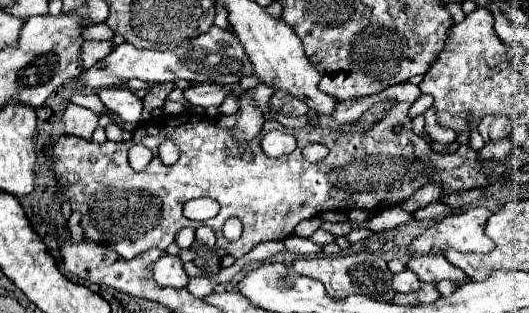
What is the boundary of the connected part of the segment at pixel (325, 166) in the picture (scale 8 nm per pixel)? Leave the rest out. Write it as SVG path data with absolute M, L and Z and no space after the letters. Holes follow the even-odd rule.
M399 83L399 85L387 87L385 91L381 91L377 95L351 99L351 101L341 101L341 103L337 103L337 109L333 111L333 115L319 117L317 125L307 125L301 131L291 129L291 133L297 139L297 149L293 153L285 155L285 157L279 157L279 159L261 157L261 141L259 141L261 133L259 133L249 145L243 145L245 149L251 149L255 153L255 161L245 163L241 159L241 145L233 139L231 129L221 129L207 117L197 119L197 115L187 113L187 115L181 115L181 117L175 117L175 115L153 117L149 123L143 123L139 129L135 129L133 139L127 141L127 143L105 141L103 145L99 145L95 141L85 141L81 137L61 135L51 145L45 145L45 153L49 157L47 167L55 175L57 181L67 181L69 183L69 189L67 191L63 189L63 197L69 199L71 211L81 213L81 227L83 227L85 239L93 241L97 245L103 245L103 247L113 247L123 259L133 259L133 257L137 257L139 253L143 253L151 247L159 247L159 249L169 247L175 241L175 235L183 227L199 227L199 225L211 227L217 235L217 245L213 249L213 259L209 259L209 261L195 259L195 265L207 265L209 263L211 277L213 277L219 271L219 257L215 253L217 249L227 249L229 255L239 259L263 241L283 241L283 239L287 239L289 235L293 235L293 229L299 221L311 219L313 215L321 215L323 211L329 211L329 209L333 209L333 211L349 211L349 209L381 211L385 207L403 203L409 195L413 195L419 187L423 187L427 183L439 183L445 189L445 193L451 193L451 191L467 191L467 189L473 189L473 187L485 187L485 185L497 181L499 177L503 177L507 173L507 167L503 163L493 163L493 161L479 163L477 151L469 149L467 145L459 145L459 149L455 153L449 153L449 155L431 151L429 143L425 143L421 137L417 137L411 131L411 119L407 115L409 107L419 97L421 97L421 89L417 85ZM393 97L399 103L375 127L369 127L363 133L347 133L343 137L343 131L339 131L343 125L355 123L371 105L375 105L379 101L385 101L385 99L393 99ZM397 123L405 127L403 133L393 133L393 127ZM165 139L171 139L181 149L179 161L175 165L165 165L159 159L159 153L157 153L159 143L163 143ZM135 143L143 143L153 151L153 159L143 171L133 171L129 167L129 161L127 161L127 151ZM309 143L323 143L329 149L329 155L317 165L311 165L301 157L303 147L309 145ZM197 197L211 197L211 199L219 201L219 205L221 205L219 215L209 219L209 221L189 221L189 219L185 219L183 217L183 203L189 201L189 199L197 199ZM339 205L383 205L383 207L339 207ZM229 217L239 217L243 221L243 237L239 237L237 241L229 241L223 235L223 223Z

